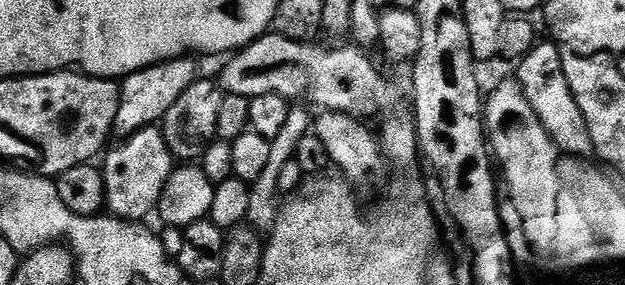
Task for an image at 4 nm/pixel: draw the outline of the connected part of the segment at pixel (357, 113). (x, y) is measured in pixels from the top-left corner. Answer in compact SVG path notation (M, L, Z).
M266 31L249 44L241 46L230 56L233 58L221 69L220 88L225 93L234 93L248 98L274 93L286 99L301 99L301 96L306 93L318 105L318 110L346 113L358 119L370 119L369 117L389 111L396 105L399 99L396 87L373 66L373 61L365 54L364 48L353 43L337 45L334 49L317 44L296 41L276 31Z

